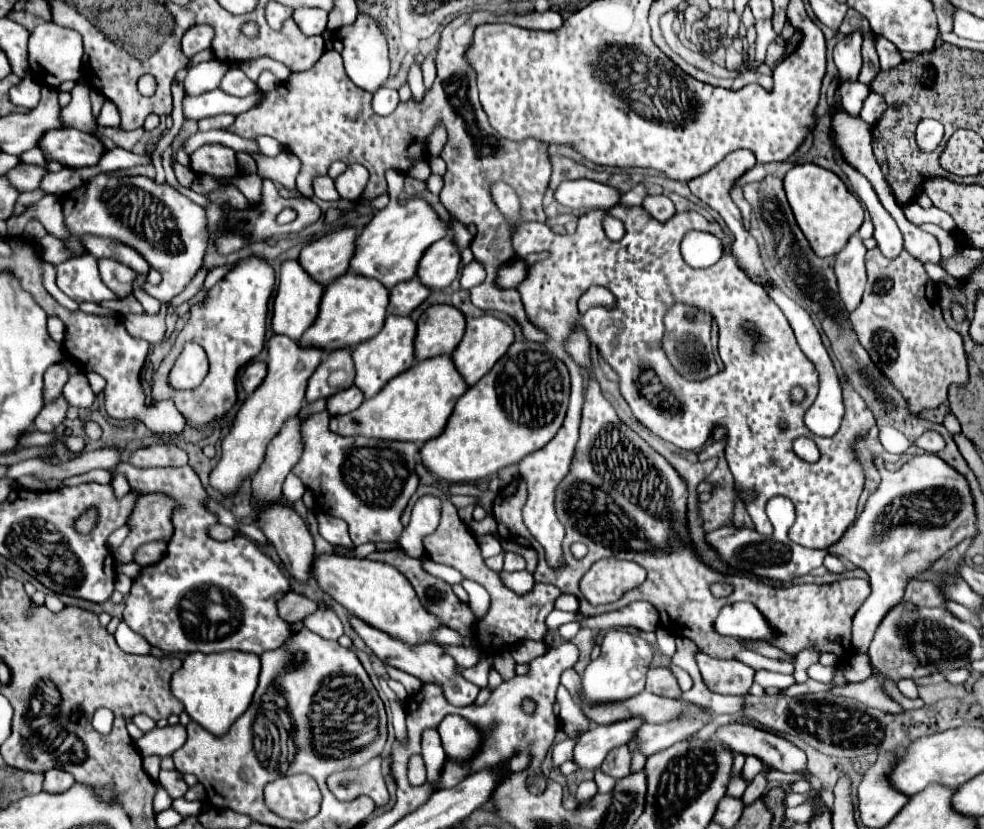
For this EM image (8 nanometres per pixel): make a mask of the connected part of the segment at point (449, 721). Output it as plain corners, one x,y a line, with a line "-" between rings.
447,715
437,731
441,735
445,753
457,761
471,759
477,751
477,745
481,743
479,731
459,715

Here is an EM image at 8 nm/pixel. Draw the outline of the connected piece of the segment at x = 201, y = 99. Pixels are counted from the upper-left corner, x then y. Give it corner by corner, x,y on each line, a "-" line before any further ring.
221,89
197,95
197,97
185,97
183,99
183,115
189,119
203,119
213,117
219,113
231,113
239,115
255,105
259,89
255,89
249,97
229,97
227,93
221,93

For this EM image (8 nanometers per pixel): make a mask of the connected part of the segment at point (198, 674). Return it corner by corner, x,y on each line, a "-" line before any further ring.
245,651
223,653
189,653
181,669
171,677
171,693
183,703
191,721
199,723
213,735
225,735
233,721
245,713
257,689
259,657

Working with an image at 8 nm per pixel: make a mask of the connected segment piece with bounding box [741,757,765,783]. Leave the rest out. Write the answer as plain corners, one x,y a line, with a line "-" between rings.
747,757
745,767
743,767
743,771
741,771
741,777
749,783
749,781
753,781
753,777
755,777
763,767
765,767
765,765
763,765
757,757

